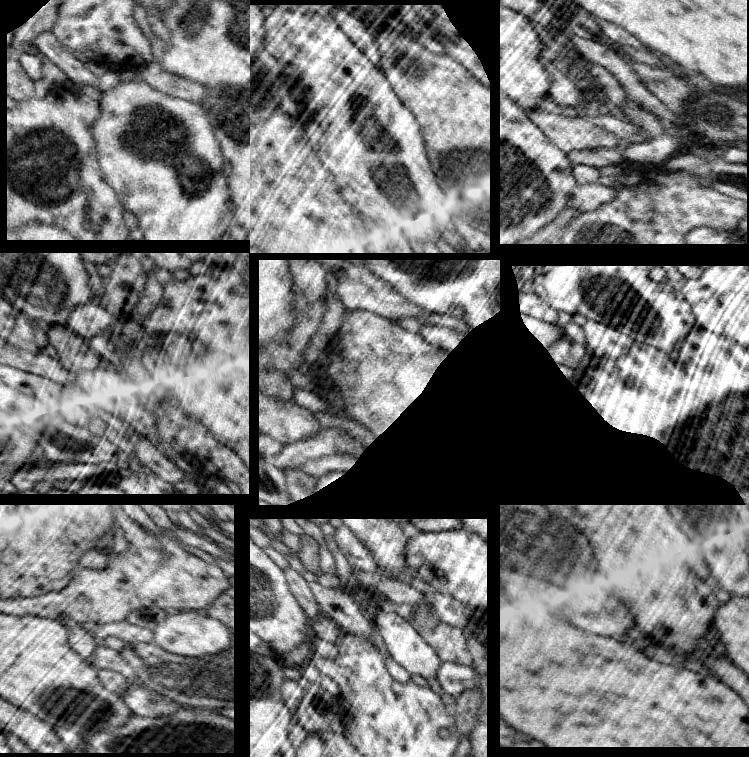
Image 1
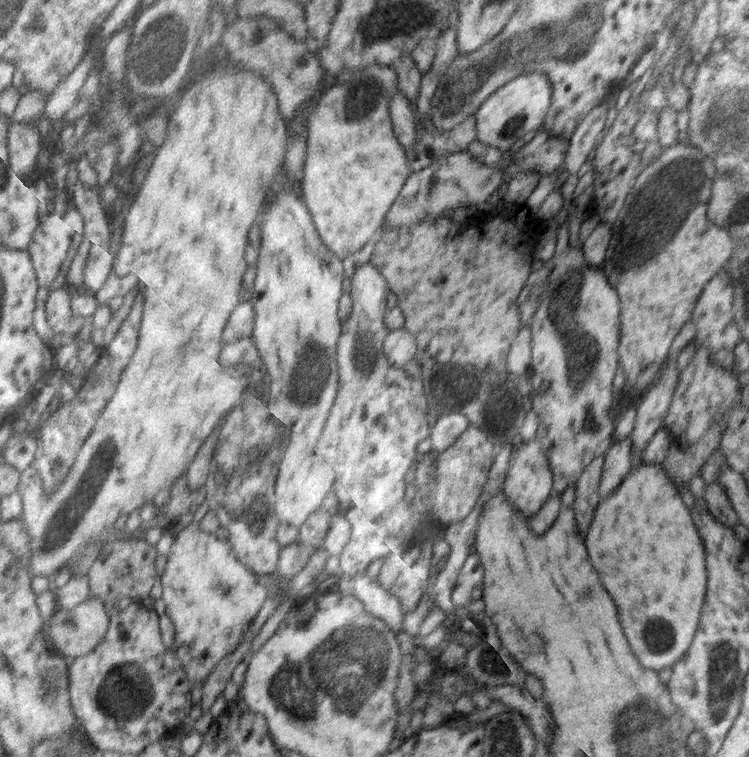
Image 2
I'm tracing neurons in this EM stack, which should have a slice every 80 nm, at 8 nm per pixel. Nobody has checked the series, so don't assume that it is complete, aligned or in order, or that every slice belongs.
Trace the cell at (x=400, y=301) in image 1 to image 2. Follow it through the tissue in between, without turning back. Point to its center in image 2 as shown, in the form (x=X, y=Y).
(x=320, y=12)

